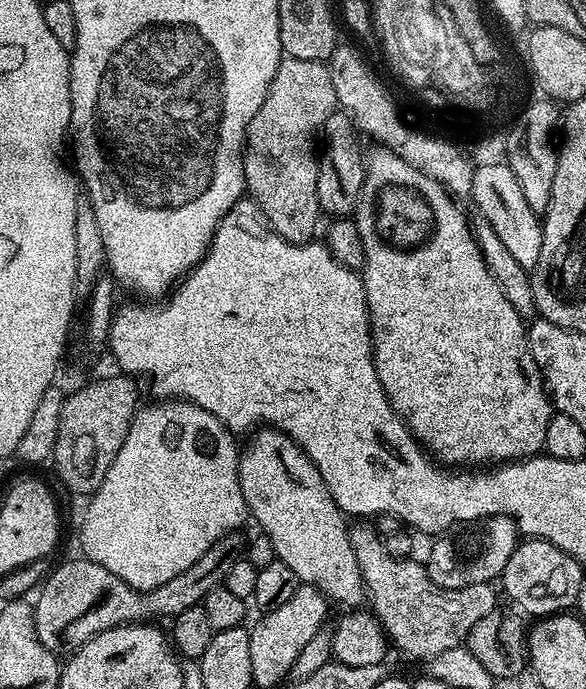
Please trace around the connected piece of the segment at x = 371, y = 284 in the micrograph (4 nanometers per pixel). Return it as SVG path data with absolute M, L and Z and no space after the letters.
M380 146L372 157L367 157L364 168L364 185L356 196L354 219L358 234L362 234L364 266L362 279L364 293L368 295L368 323L372 326L372 361L376 363L378 382L392 404L392 409L404 420L421 448L433 460L444 466L499 466L513 460L527 460L530 456L544 452L546 426L554 415L553 405L540 377L538 366L528 349L528 333L525 321L510 306L510 298L502 294L502 286L490 274L484 256L476 244L473 225L468 224L464 212L459 208L451 192L440 181L415 168L409 160Z

